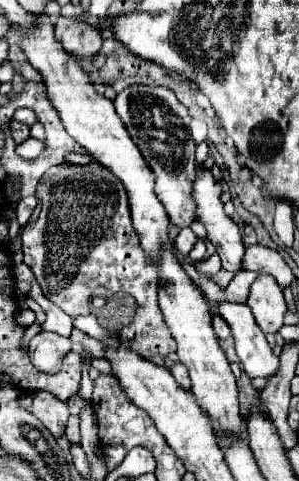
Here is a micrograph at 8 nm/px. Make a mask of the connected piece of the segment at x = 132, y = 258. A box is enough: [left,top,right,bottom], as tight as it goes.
[21,162,175,356]

